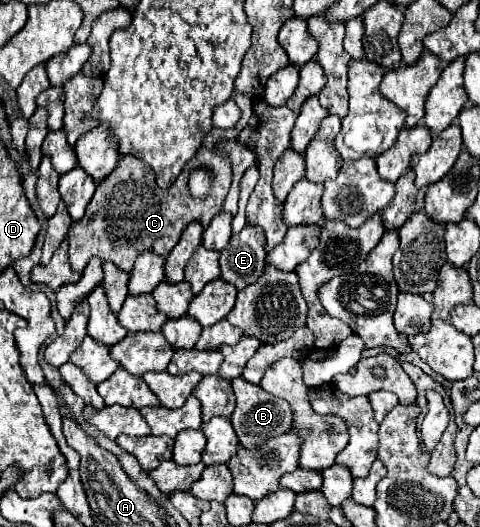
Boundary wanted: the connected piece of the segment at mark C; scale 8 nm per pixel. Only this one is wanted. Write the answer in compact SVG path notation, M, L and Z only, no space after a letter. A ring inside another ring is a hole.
M237 93L235 103L239 105L239 109L243 113L241 119L237 121L237 125L231 127L231 129L215 129L213 127L205 135L201 149L185 165L185 169L179 173L177 181L169 189L159 189L151 169L145 163L141 163L137 157L121 157L115 171L111 175L107 175L97 185L95 195L87 205L85 217L81 221L73 223L69 233L67 233L71 269L81 273L91 257L99 257L101 261L111 261L121 271L129 273L133 269L135 259L145 251L155 251L163 259L167 259L171 249L179 241L181 231L191 221L199 221L203 227L207 227L211 223L211 219L221 211L223 199L225 199L229 185L231 185L231 163L229 163L227 157L215 153L213 145L219 139L237 139L239 131L247 125L249 117L253 113L251 111L253 97ZM193 165L207 165L215 173L217 187L215 187L215 181L213 181L213 189L209 191L209 195L205 199L193 199L187 193L187 175L193 169Z

